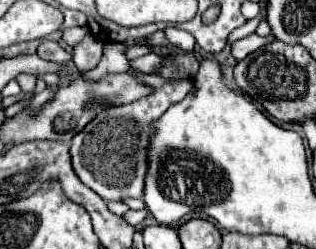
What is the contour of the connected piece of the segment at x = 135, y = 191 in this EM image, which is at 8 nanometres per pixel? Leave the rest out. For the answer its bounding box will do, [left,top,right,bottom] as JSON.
[70,70,194,202]

